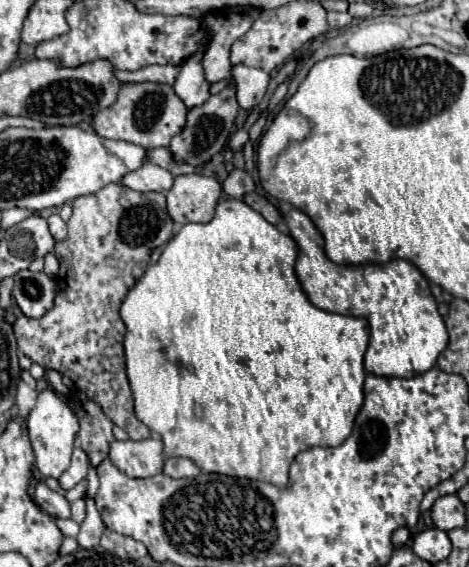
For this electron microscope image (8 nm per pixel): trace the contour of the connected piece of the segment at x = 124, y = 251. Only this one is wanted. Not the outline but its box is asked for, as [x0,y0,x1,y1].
[17,183,173,439]

